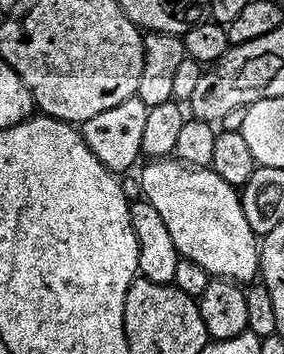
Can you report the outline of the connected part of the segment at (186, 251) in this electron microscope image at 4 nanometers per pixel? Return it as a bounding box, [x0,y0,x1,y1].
[142,157,260,284]

